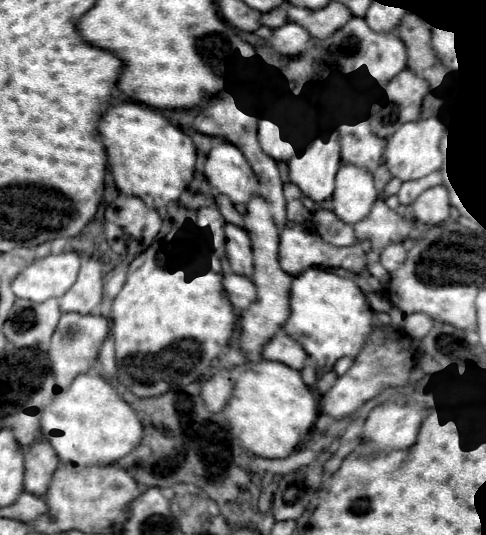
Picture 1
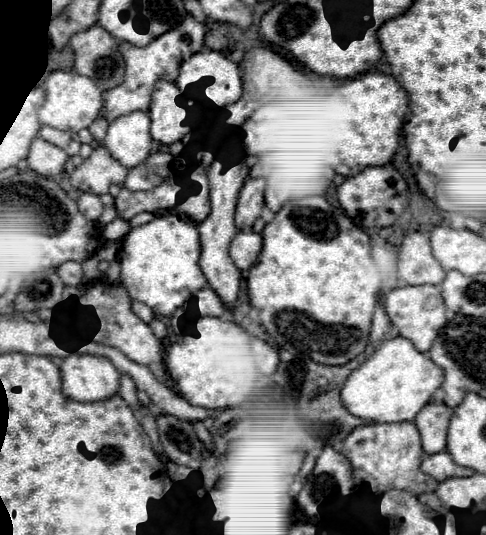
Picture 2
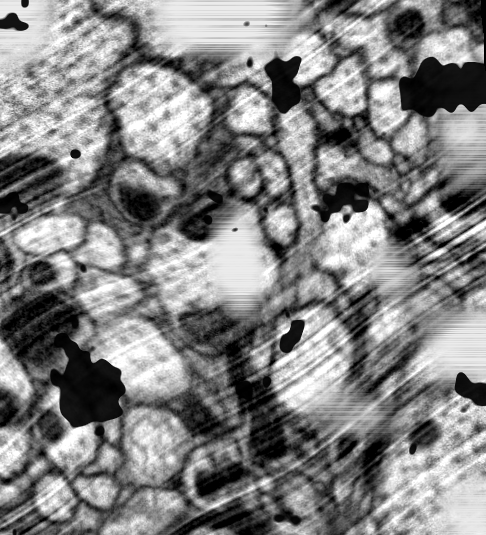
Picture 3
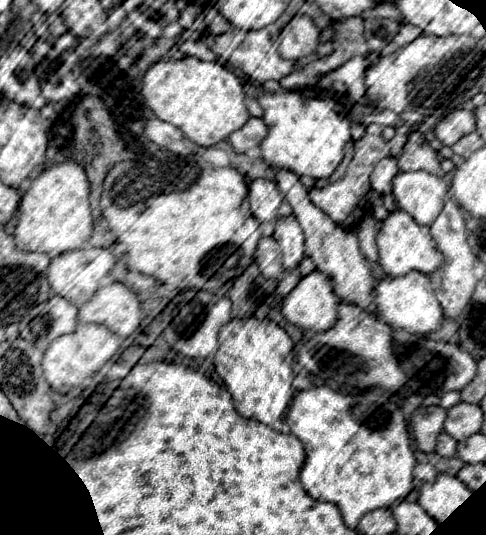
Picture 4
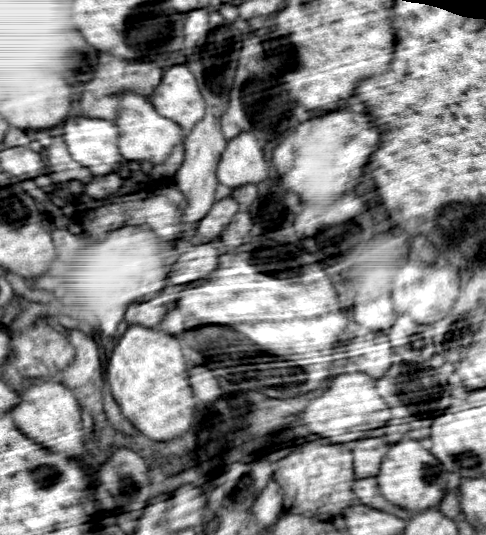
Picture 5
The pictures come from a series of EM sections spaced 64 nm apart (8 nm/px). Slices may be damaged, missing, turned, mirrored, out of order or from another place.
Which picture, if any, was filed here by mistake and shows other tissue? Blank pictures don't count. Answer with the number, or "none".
none

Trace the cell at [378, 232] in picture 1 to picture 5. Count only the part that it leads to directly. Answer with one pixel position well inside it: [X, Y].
[64, 167]

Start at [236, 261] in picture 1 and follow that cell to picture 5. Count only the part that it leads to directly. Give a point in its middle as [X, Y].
[223, 212]

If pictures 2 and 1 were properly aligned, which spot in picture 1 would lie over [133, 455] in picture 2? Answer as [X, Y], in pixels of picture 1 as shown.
[336, 509]

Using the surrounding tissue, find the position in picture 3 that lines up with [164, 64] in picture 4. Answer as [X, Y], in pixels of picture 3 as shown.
[313, 411]

